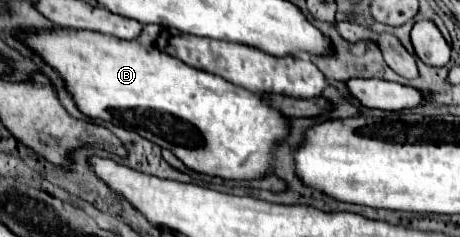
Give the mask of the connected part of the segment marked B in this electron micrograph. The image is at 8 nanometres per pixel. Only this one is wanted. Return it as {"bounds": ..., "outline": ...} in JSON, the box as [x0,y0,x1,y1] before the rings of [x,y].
{"bounds":[18,25,288,179],"outline":[[[146,25],[140,39],[124,41],[110,35],[100,35],[96,31],[32,29],[18,33],[18,39],[62,77],[74,105],[86,117],[132,129],[144,139],[170,149],[186,167],[198,173],[218,175],[222,179],[256,179],[268,175],[272,169],[274,141],[288,135],[288,119],[276,109],[270,109],[260,95],[236,87],[218,75],[196,71],[194,67],[180,63],[180,59],[172,59],[168,53],[162,53],[154,45],[154,39],[150,39],[156,37],[158,31],[158,25]]]}

